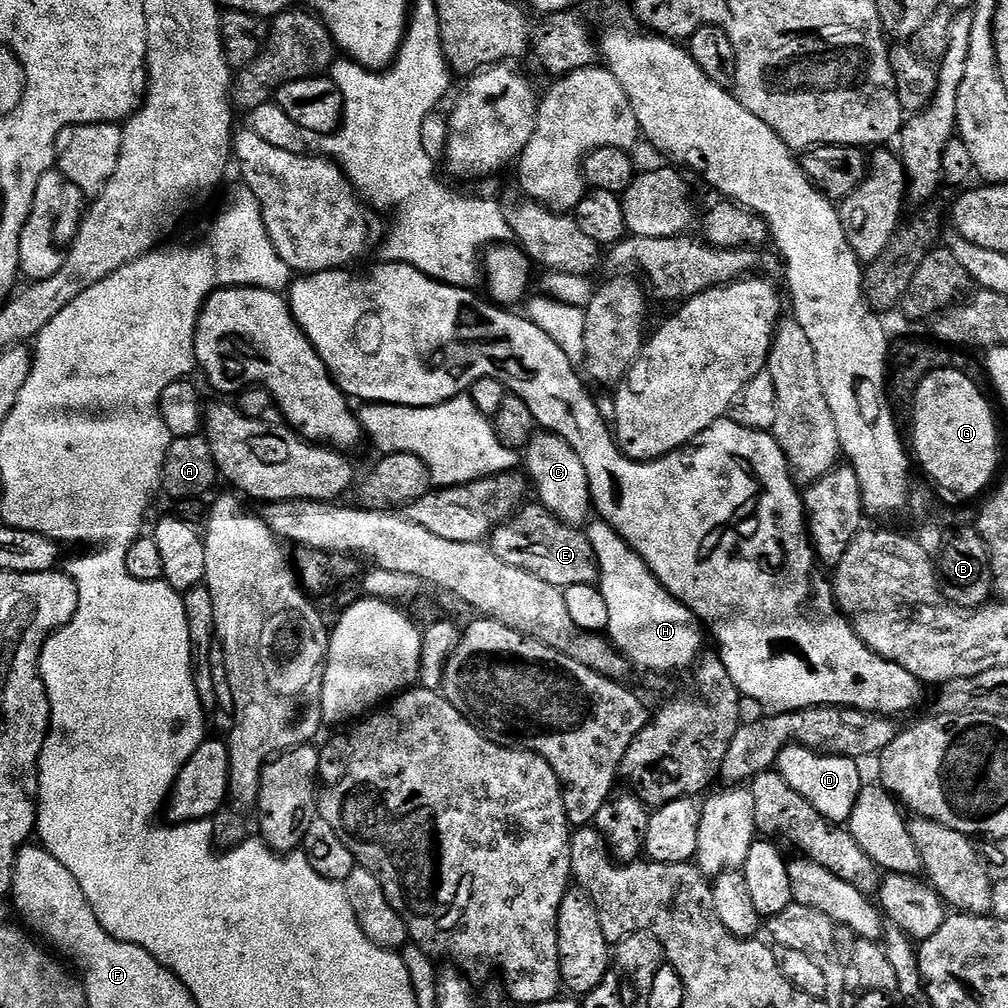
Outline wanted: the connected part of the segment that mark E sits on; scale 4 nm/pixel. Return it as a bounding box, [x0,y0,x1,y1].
[490,502,600,590]

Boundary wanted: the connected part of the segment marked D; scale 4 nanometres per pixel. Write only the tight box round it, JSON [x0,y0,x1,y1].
[774,744,862,825]

